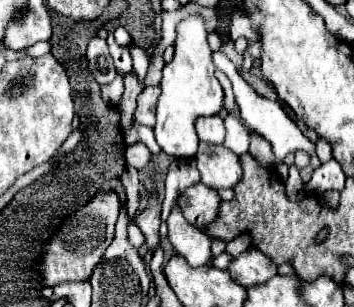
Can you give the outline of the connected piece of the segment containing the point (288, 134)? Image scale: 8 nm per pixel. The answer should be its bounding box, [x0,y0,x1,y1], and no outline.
[212,52,320,168]

